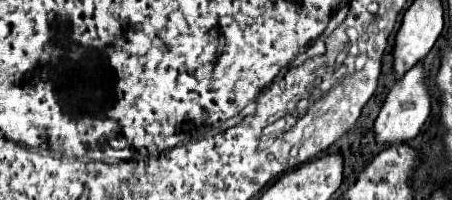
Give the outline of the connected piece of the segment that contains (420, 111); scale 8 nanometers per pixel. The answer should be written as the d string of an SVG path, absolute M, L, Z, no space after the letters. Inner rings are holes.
M418 62L414 68L410 68L402 78L398 78L392 86L392 90L388 92L384 106L374 122L374 132L376 132L376 140L380 144L404 144L408 140L412 140L422 124L426 122L428 114L430 114L430 102L432 102L432 94L426 86L426 72L424 72L424 64Z

